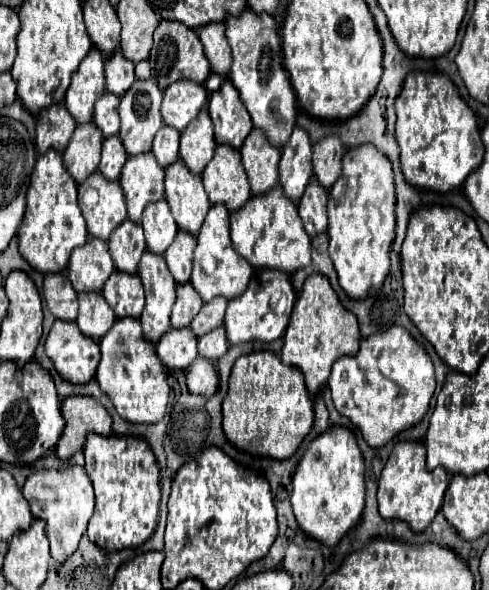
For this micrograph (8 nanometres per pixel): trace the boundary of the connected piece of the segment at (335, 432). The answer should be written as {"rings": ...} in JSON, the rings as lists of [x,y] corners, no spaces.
{"rings":[[[332,425],[310,443],[292,477],[292,507],[298,527],[328,547],[358,523],[364,509],[364,457],[348,427]]]}

